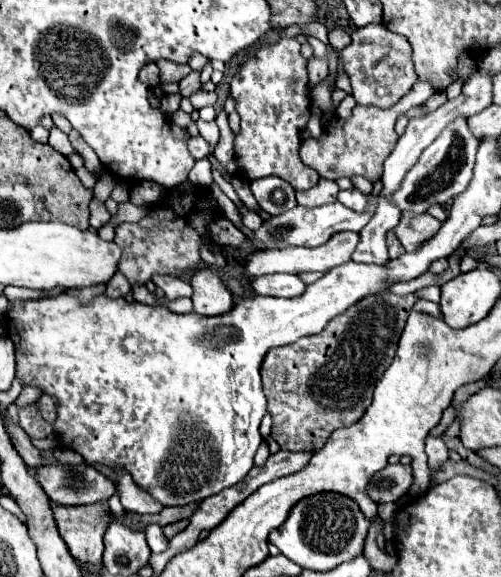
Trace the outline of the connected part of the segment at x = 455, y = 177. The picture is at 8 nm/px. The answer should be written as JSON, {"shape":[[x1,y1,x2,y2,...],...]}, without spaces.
{"shape":[[457,118,445,132,421,152,417,164,405,174,401,186,397,192,393,192,392,201,399,210,409,210,409,212,427,212,429,206,433,204,447,204,453,200,457,194,461,194,473,176,473,166,475,166,475,154,477,154,477,140,473,140,473,134,467,128,465,118]]}

